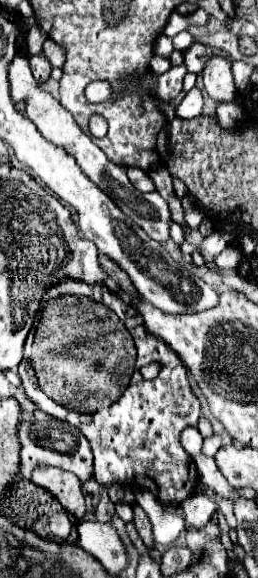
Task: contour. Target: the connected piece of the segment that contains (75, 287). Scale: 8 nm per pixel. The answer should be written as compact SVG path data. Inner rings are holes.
M61 281L59 285L51 287L45 295L83 295L83 297L93 297L95 301L101 301L105 307L117 313L125 327L129 329L135 345L137 345L137 367L131 377L129 387L125 393L109 405L109 409L101 409L97 413L73 413L69 409L61 409L55 401L49 401L45 393L33 393L35 389L31 387L31 393L27 397L45 413L51 413L53 417L59 417L61 421L81 429L85 433L87 441L91 443L93 455L95 455L95 479L97 483L111 485L115 481L123 483L137 483L139 487L147 487L155 499L161 503L179 503L185 497L193 493L193 489L199 483L197 477L197 467L193 465L193 459L189 453L179 443L181 431L189 425L197 425L199 421L199 401L189 389L187 381L187 371L181 361L177 361L177 355L163 345L161 339L155 339L149 335L141 319L133 313L133 309L115 295L107 287L101 285L87 285L81 281ZM149 363L159 363L161 371L153 381L143 379L141 367Z

